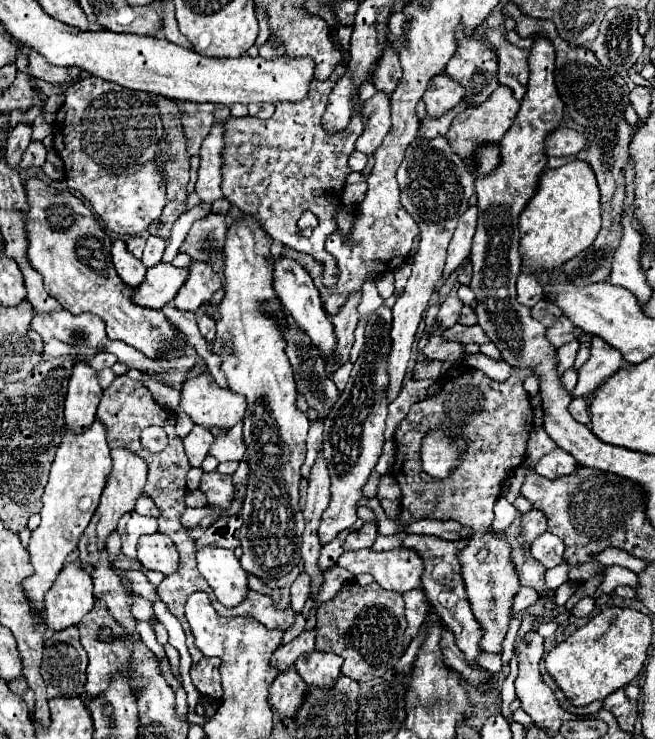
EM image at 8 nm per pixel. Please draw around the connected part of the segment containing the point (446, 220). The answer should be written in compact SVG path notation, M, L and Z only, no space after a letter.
M447 137L413 139L413 143L407 147L405 157L399 165L397 181L399 181L399 189L401 189L401 205L417 221L421 241L419 241L419 249L413 259L411 277L409 277L403 293L399 295L399 299L393 305L393 329L391 329L393 349L391 349L389 367L387 367L387 371L389 371L387 397L389 397L389 401L393 401L397 397L397 393L401 391L401 383L403 383L403 377L407 371L407 363L411 357L411 347L415 341L417 327L421 323L423 311L429 305L433 289L443 275L445 253L447 253L449 241L453 237L459 217L469 207L469 197L475 193L475 189L473 189L475 177L467 169L465 161L453 151Z

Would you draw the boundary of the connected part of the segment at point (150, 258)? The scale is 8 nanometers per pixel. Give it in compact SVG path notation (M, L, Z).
M147 237L147 245L145 245L141 261L145 263L145 267L153 267L161 261L163 251L165 251L165 241L161 237Z

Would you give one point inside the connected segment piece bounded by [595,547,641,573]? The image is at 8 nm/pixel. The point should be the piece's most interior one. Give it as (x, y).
(610, 556)

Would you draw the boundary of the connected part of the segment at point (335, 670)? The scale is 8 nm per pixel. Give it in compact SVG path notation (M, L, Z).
M313 651L313 653L301 655L295 667L307 685L329 687L341 675L341 663L343 663L341 657L335 653Z

